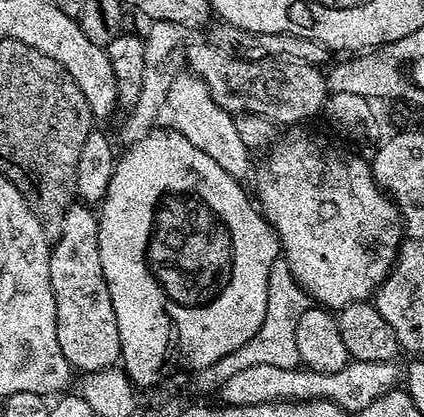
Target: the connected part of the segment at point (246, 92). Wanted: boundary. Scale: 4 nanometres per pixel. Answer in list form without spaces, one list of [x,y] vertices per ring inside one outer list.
[[[210,42],[188,43],[185,64],[190,75],[201,78],[213,94],[213,102],[232,114],[257,114],[269,118],[277,126],[299,126],[310,116],[324,111],[328,101],[327,77],[316,65],[283,62],[276,66],[271,60],[243,61],[230,57]]]

